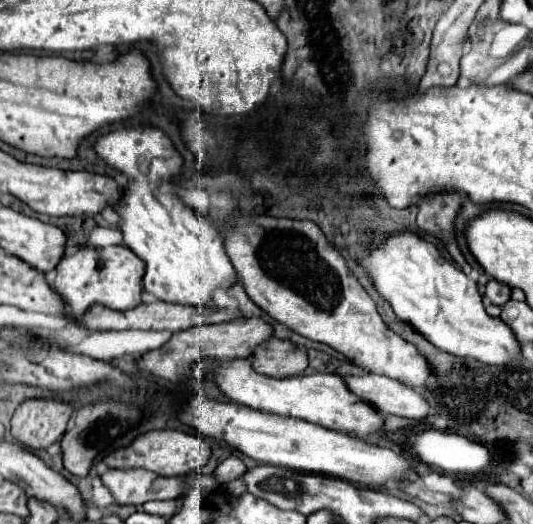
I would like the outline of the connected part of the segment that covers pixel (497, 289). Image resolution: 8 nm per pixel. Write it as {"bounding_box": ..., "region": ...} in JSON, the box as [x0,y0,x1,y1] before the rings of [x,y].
{"bounding_box":[485,279,511,307],"region":[[[491,279],[491,281],[487,283],[485,295],[491,299],[493,305],[499,305],[499,307],[501,307],[501,305],[505,305],[505,303],[511,299],[511,287],[505,285],[505,283],[499,283],[499,281],[495,281],[495,279]]]}

